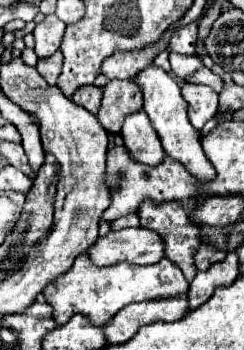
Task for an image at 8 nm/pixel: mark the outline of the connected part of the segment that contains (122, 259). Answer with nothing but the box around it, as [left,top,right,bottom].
[88,229,164,265]

